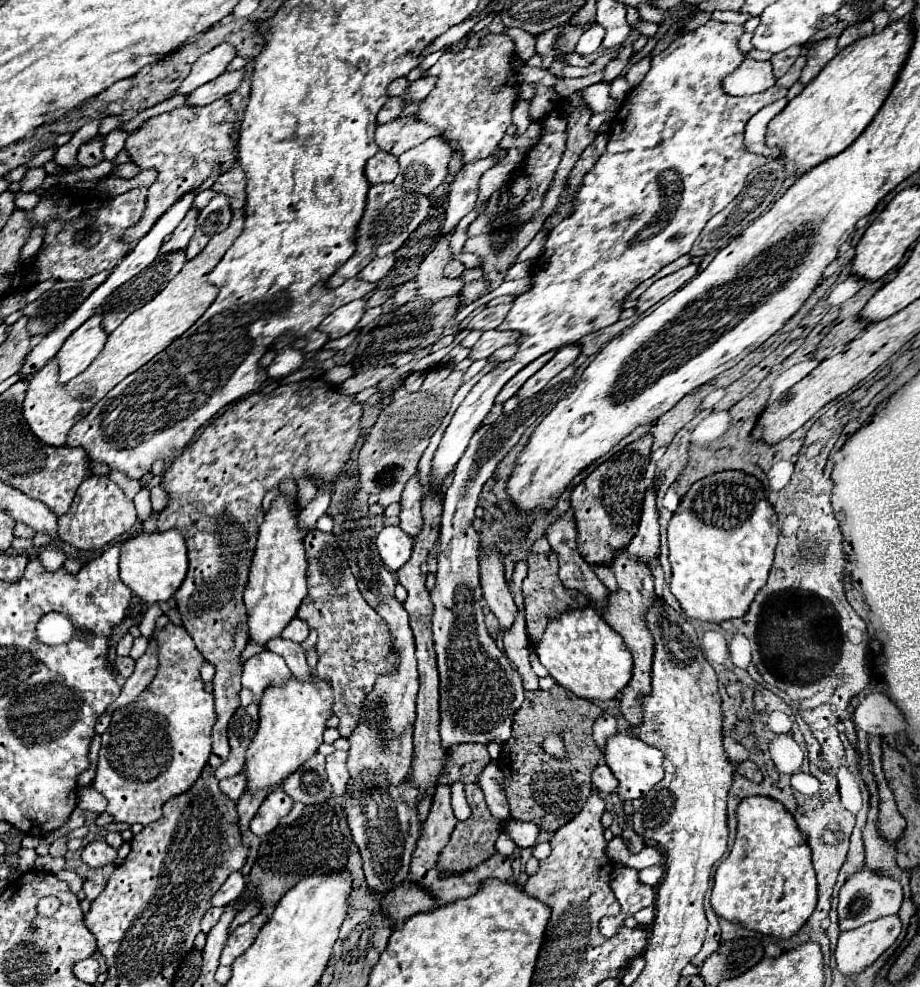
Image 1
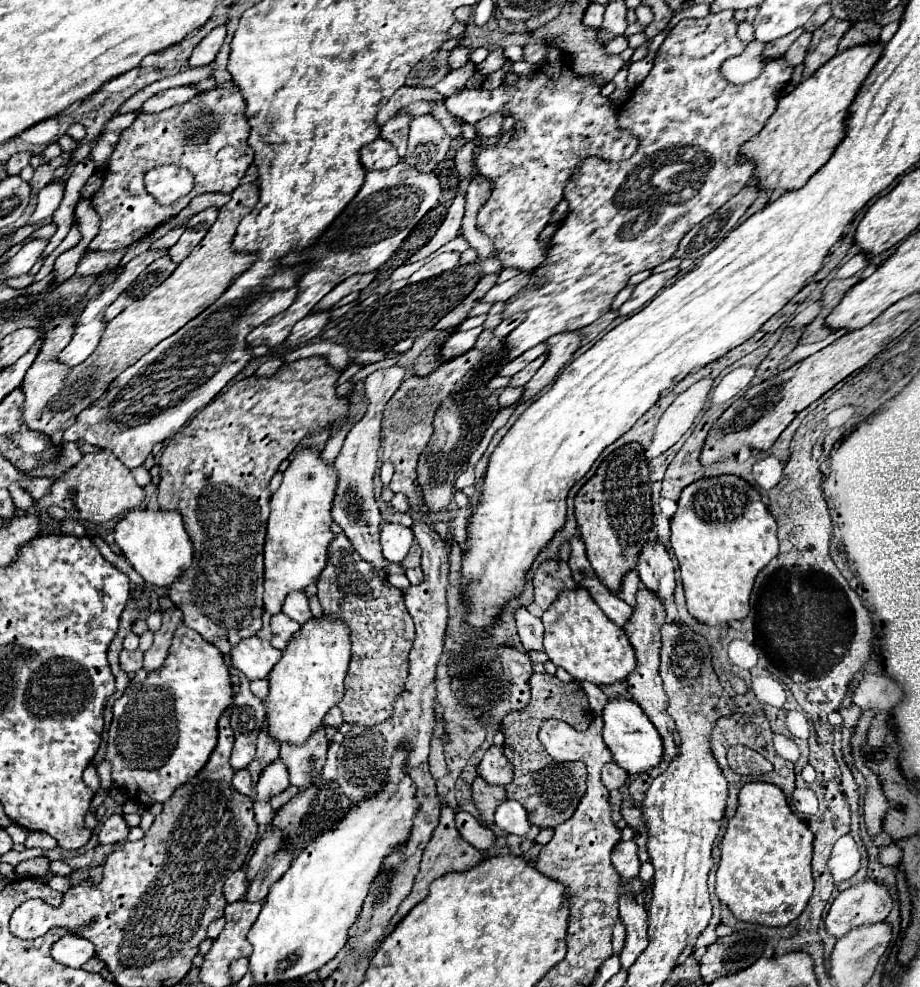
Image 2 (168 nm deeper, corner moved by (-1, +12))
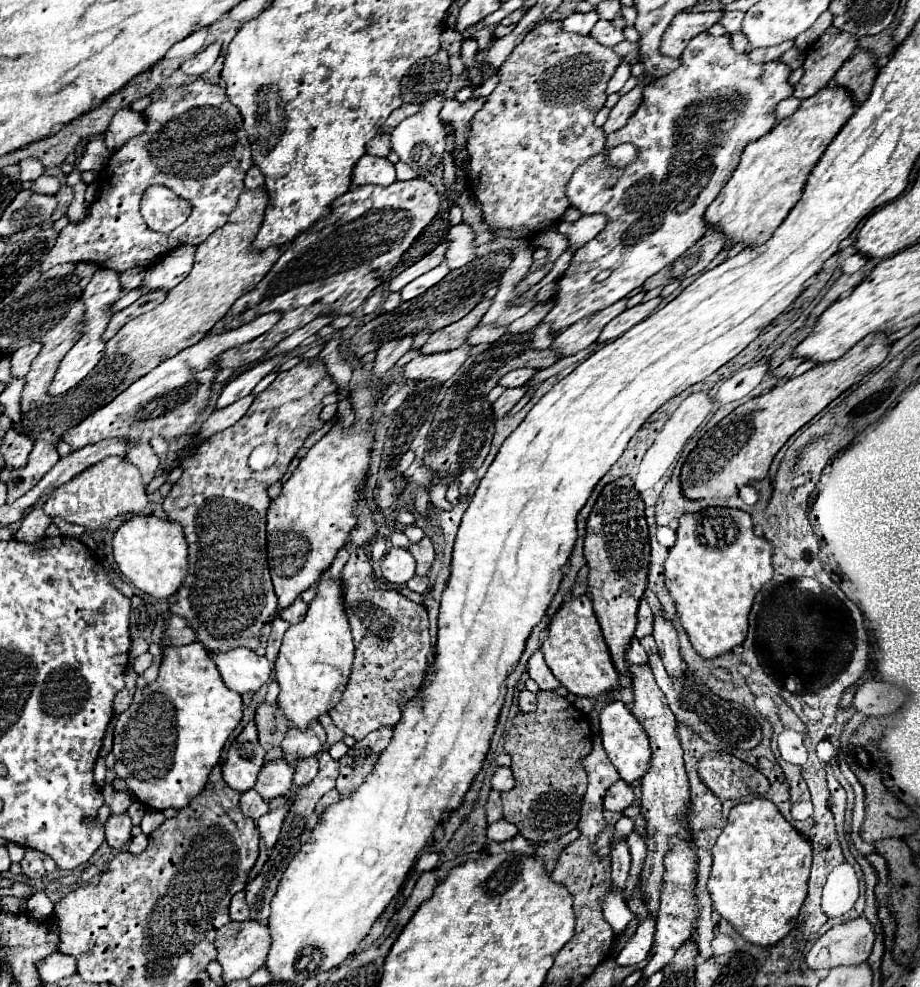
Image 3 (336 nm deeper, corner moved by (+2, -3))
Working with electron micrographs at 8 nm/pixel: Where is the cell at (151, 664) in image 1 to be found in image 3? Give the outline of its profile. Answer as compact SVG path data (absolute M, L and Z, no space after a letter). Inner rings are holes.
M174 615L170 619L170 623L168 623L168 637L170 637L172 645L188 645L188 643L194 643L196 641L194 629L180 615Z

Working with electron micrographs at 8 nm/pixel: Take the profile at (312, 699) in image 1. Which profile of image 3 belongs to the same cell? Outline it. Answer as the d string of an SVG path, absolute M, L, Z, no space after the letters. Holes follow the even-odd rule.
M324 573L318 581L318 593L308 605L306 619L286 631L276 659L276 681L280 683L278 705L292 725L304 729L312 719L328 713L340 701L352 659L354 643L344 611L344 583L340 577Z

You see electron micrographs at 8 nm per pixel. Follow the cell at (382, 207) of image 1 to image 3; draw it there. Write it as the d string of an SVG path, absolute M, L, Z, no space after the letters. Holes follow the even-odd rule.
M426 179L394 181L388 187L362 185L346 191L332 203L332 211L324 221L300 233L284 249L268 275L230 307L230 311L212 327L210 335L238 329L270 311L278 311L282 319L264 335L218 355L214 365L220 369L238 369L260 359L260 355L270 351L280 339L292 335L320 315L352 315L368 295L388 279L402 253L434 219L438 207L440 197Z

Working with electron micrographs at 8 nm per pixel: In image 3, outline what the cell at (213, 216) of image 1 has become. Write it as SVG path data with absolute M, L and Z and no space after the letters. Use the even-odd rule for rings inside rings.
M178 247L172 255L166 255L160 263L146 269L146 275L140 283L142 293L150 293L156 289L170 291L176 287L192 269L196 247Z

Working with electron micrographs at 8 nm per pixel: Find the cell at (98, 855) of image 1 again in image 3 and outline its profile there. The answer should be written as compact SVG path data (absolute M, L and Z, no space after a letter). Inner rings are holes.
M128 813L110 815L106 821L106 843L114 849L124 847L130 841L130 829L132 829L132 821Z

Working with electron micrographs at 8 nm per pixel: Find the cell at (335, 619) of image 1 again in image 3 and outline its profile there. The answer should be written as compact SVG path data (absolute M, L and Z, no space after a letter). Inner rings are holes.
M354 549L350 553L342 571L342 581L346 615L350 619L356 645L356 659L352 663L352 673L342 699L330 715L338 729L360 741L368 733L400 721L400 707L416 695L422 685L432 645L426 607L412 603L398 591L382 589L372 579L372 565L366 549Z

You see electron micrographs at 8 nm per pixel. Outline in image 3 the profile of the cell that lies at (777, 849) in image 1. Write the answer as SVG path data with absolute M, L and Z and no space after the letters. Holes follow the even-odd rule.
M752 799L738 803L728 817L724 831L720 833L714 849L714 865L708 881L712 897L712 909L722 915L736 931L756 945L774 945L790 933L796 925L796 915L806 899L808 877L812 865L812 847L800 837L800 833L782 817L778 807L768 799Z

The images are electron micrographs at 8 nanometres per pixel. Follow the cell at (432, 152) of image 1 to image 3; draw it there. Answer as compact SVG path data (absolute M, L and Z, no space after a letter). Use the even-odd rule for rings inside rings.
M436 95L428 101L424 101L420 105L420 111L406 117L398 127L394 127L394 131L390 133L390 145L392 151L398 153L400 161L404 161L406 165L410 165L412 169L416 169L420 175L426 175L434 165L438 165L442 161L442 153L446 149L446 131L442 127L442 121L438 117L442 105L444 105L444 95Z

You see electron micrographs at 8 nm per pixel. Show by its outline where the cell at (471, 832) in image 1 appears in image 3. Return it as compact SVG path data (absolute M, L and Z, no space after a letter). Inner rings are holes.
M490 791L488 803L486 803L486 819L488 819L488 823L494 823L494 821L500 821L502 819L500 791Z

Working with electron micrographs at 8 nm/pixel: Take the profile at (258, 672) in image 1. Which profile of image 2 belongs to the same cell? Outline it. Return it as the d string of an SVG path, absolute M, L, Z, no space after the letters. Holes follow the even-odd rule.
M257 636L241 640L235 646L235 652L231 652L231 664L239 668L249 680L255 678L267 678L273 664L279 662L281 650L273 648L267 640L261 640Z

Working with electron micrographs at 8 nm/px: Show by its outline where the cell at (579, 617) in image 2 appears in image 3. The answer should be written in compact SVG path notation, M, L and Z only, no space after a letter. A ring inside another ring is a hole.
M586 595L572 597L558 609L556 617L550 621L548 639L542 643L542 649L544 661L554 677L578 697L596 697L620 685L620 675L610 659L610 651L604 643L598 619L592 609L592 601Z

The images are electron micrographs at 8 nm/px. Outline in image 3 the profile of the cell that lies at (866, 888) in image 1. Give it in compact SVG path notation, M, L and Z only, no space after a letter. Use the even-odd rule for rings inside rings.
M852 919L824 933L806 955L806 965L814 971L830 971L840 965L860 965L868 961L874 943L874 929L864 919Z

